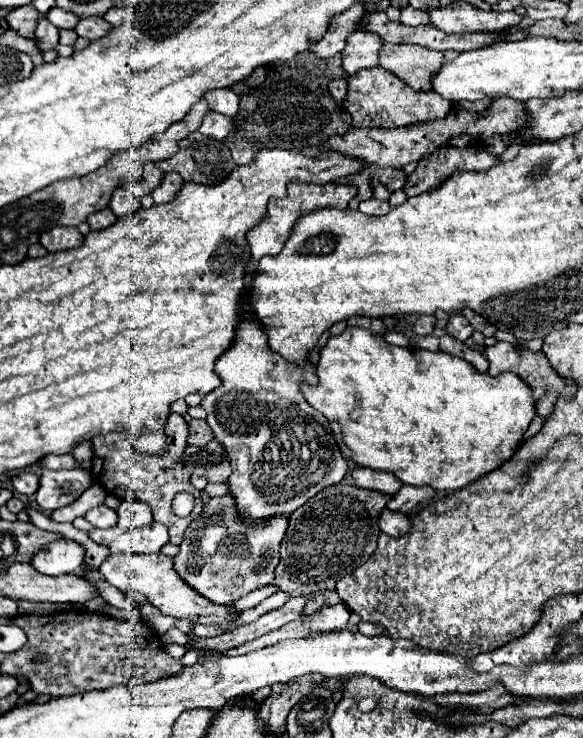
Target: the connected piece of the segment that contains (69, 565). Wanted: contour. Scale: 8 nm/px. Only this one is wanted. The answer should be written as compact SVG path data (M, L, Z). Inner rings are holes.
M60 538L36 552L32 558L32 566L42 574L60 576L80 568L84 564L84 558L86 550L82 544L68 538Z

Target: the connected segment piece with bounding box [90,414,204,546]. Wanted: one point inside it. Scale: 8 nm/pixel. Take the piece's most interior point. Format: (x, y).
(122, 471)

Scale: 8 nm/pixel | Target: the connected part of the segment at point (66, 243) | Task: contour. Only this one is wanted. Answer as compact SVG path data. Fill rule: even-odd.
M56 226L48 232L44 232L40 236L40 244L48 250L48 252L60 252L60 250L68 250L68 248L78 248L82 246L84 236L78 232L78 228L64 228L64 226Z

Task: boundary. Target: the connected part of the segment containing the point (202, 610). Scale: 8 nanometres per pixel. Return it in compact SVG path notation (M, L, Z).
M110 554L98 568L98 574L112 586L120 588L122 592L140 592L148 598L152 606L156 606L162 614L188 620L188 622L200 622L200 624L212 624L212 626L226 626L236 618L236 612L232 606L214 606L206 598L200 598L184 580L176 574L172 558L164 554Z

